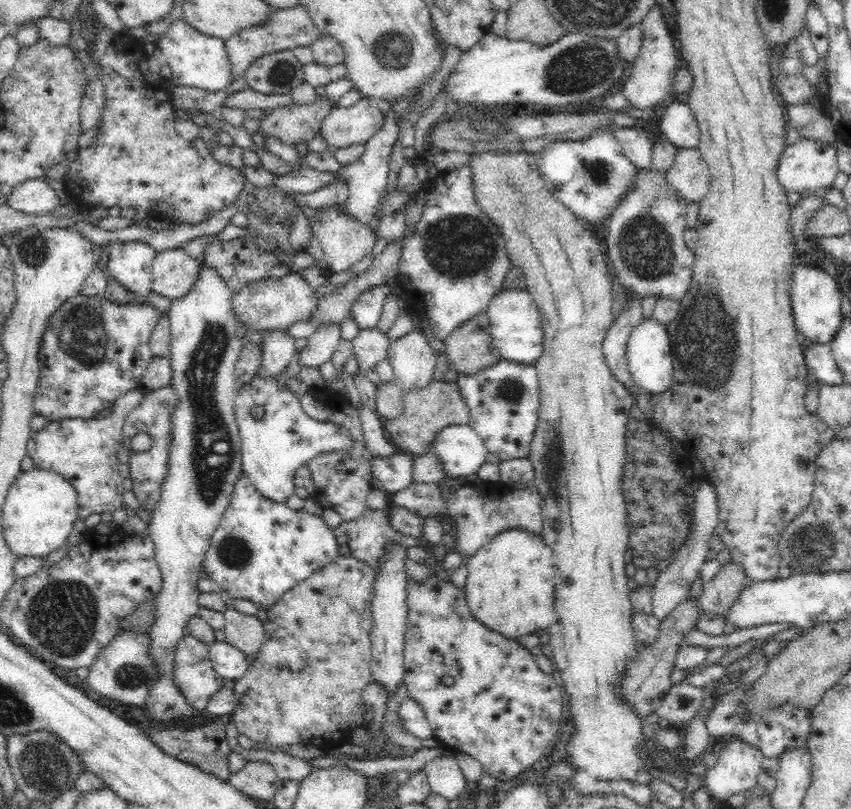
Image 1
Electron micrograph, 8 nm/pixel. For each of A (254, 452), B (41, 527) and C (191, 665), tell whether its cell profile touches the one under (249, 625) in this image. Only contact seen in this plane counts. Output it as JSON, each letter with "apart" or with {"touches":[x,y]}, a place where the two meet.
{"A":"apart","B":"apart","C":"apart"}

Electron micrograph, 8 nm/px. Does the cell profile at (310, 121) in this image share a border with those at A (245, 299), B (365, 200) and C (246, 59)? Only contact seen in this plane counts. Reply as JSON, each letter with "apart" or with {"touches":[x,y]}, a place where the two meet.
{"A":"apart","B":"apart","C":"apart"}

